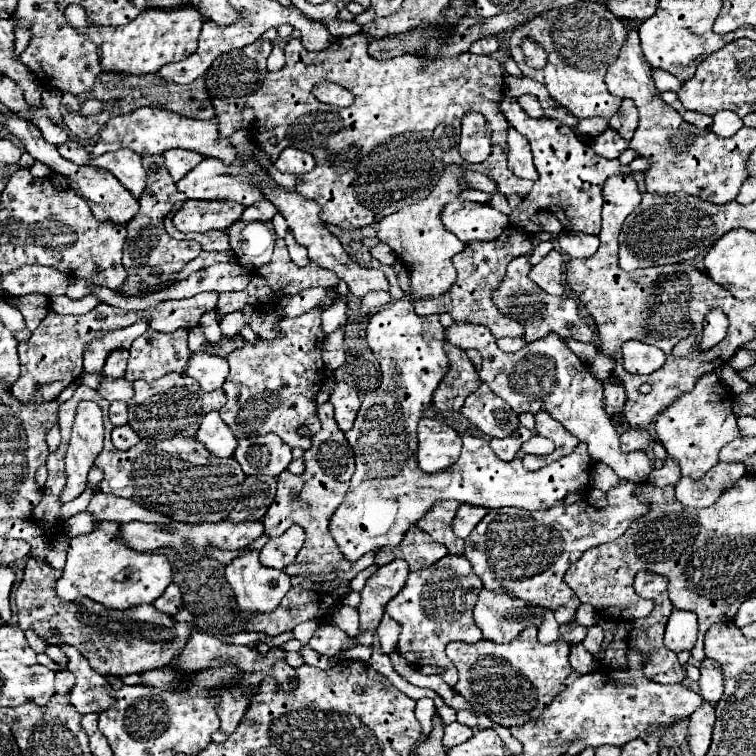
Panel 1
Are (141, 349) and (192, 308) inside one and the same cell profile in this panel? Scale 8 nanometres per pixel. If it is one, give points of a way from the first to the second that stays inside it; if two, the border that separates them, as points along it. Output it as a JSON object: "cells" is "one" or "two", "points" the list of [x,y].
{"cells":"two","points":[[154,329],[155,331],[160,331],[163,333],[172,333],[176,330],[179,330],[180,328],[185,328],[189,331]]}

